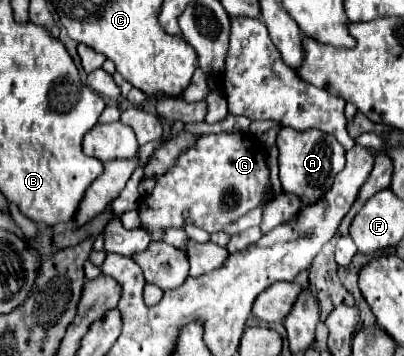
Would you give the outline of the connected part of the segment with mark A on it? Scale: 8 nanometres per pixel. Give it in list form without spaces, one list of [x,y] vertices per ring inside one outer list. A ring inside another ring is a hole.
[[[281,128],[277,134],[277,148],[279,148],[279,180],[285,192],[293,192],[301,198],[303,204],[309,204],[323,196],[337,172],[345,166],[345,150],[333,138],[333,134],[321,132],[317,128],[297,132],[293,128]]]

